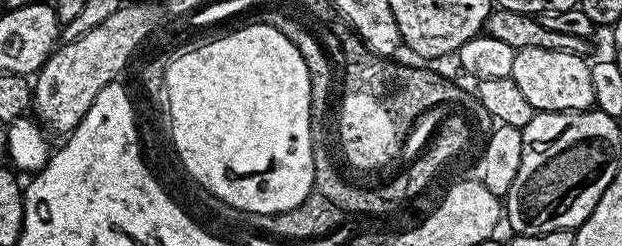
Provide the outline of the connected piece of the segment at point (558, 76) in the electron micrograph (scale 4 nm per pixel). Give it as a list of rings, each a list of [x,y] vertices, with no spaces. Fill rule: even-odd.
[[[524,48],[514,52],[510,79],[524,92],[535,112],[543,110],[589,110],[594,106],[590,62],[583,55],[544,48]]]

